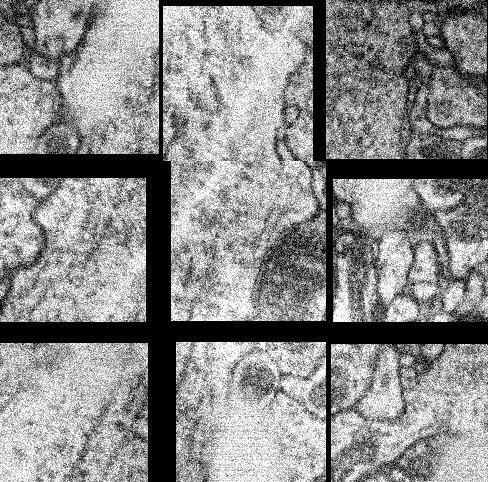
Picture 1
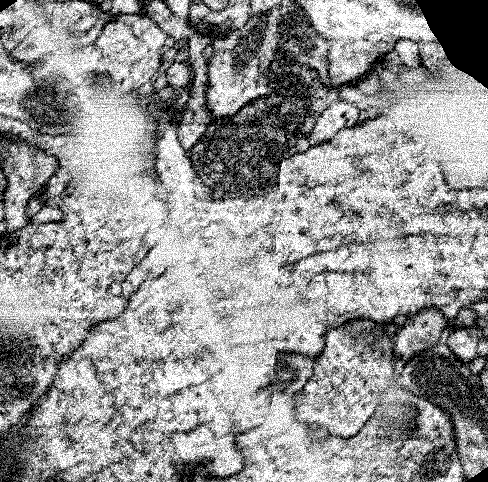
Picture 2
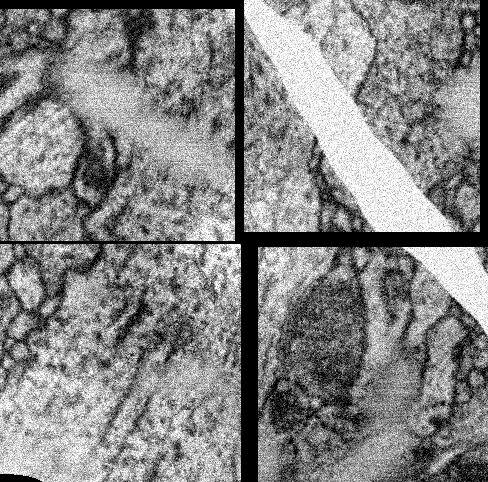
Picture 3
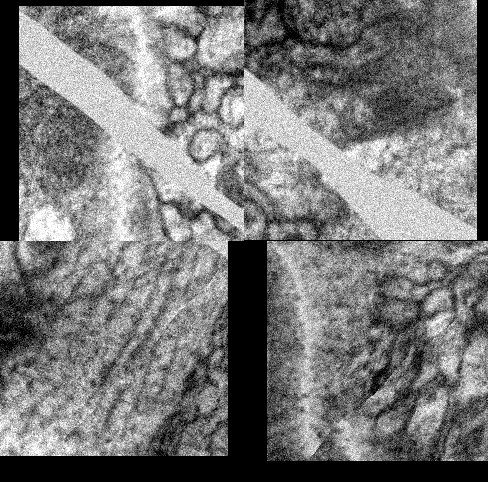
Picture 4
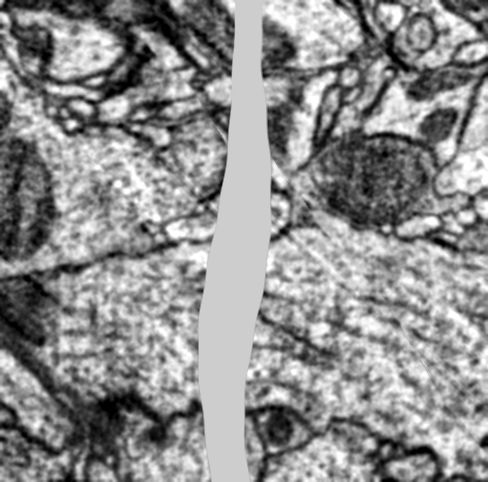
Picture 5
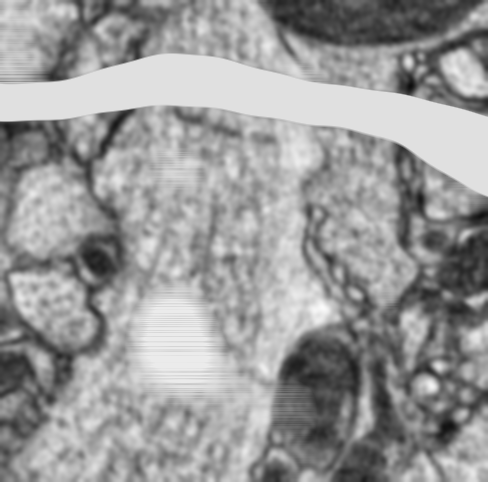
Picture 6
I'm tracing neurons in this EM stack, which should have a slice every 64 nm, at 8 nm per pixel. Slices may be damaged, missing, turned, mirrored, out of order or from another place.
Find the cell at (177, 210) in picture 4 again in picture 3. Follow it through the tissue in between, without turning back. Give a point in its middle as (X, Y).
(434, 407)

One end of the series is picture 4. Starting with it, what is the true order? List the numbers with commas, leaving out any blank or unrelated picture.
4, 5, 2, 6, 1, 3

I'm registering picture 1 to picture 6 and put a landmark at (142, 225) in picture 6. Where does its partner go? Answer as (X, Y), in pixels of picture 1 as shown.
(110, 119)

